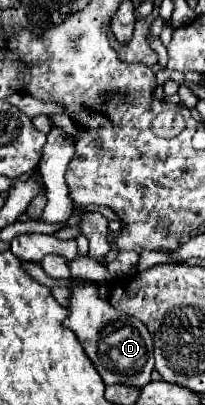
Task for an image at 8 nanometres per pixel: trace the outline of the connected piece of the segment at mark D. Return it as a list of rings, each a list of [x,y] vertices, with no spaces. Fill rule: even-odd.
[[[74,280],[70,282],[70,292],[70,316],[64,320],[64,326],[76,334],[102,380],[106,384],[126,384],[134,388],[146,386],[154,370],[154,346],[148,328],[138,318],[118,312],[118,308],[114,308],[108,300],[100,298],[98,282]]]

